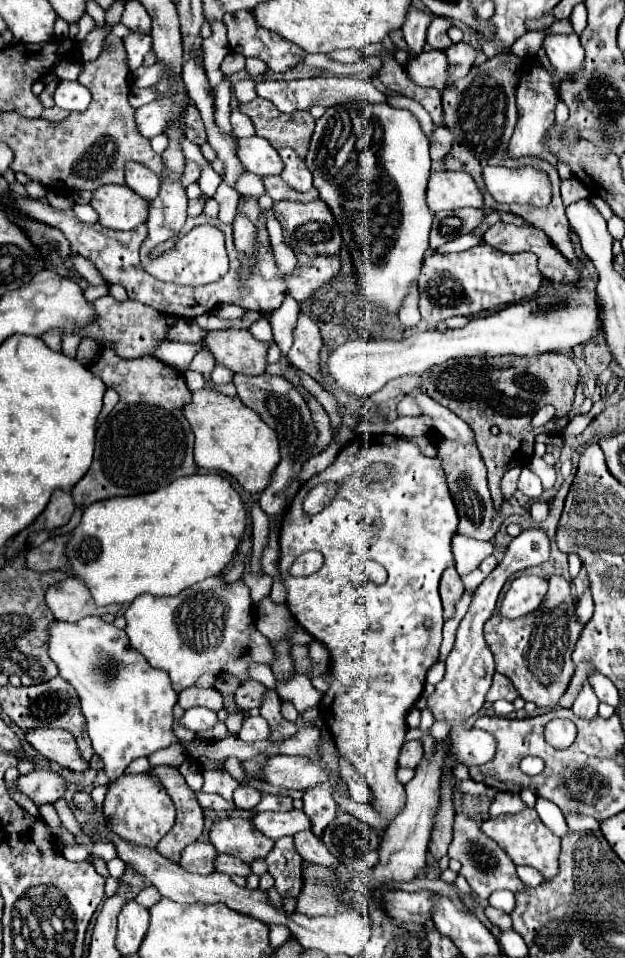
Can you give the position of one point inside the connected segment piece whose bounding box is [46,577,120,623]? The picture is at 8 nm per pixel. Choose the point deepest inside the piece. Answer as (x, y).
(69, 601)

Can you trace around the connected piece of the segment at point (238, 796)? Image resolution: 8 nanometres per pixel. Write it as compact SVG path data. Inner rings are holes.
M238 787L234 791L234 805L238 809L254 809L262 799L262 793L254 787Z

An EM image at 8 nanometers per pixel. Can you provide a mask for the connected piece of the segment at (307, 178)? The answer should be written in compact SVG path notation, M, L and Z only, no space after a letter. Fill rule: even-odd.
M280 149L278 151L280 157L282 157L282 163L284 163L284 169L280 173L280 177L288 183L290 189L298 191L298 193L306 193L312 189L312 175L306 167L306 163L302 159L298 159L294 155L294 151L288 149Z

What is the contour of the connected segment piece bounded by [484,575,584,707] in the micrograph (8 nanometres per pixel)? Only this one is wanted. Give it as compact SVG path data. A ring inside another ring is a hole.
M552 575L550 589L534 613L518 619L508 619L496 613L488 619L484 635L490 651L494 653L496 671L514 683L520 697L536 703L538 707L556 707L574 675L576 665L570 655L582 635L582 629L584 623L576 615L576 601L570 593L570 581L562 575Z

